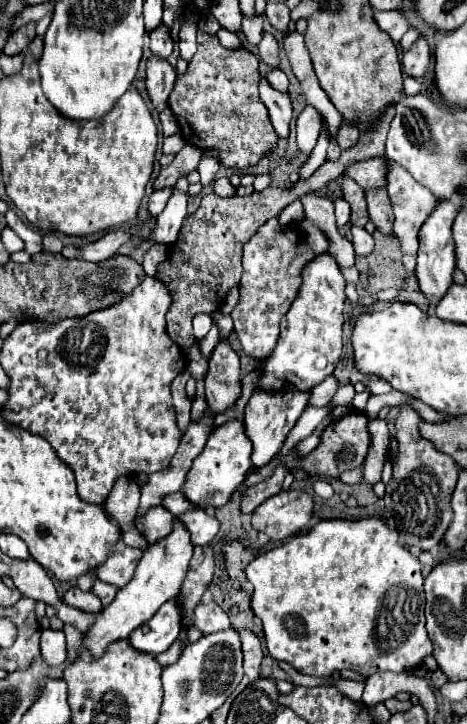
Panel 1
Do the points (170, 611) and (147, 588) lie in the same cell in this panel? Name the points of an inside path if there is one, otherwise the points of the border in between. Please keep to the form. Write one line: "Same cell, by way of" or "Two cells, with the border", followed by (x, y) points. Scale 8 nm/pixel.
Two cells, with the border (128, 640), (133, 630), (145, 625), (145, 622), (148, 622), (166, 601), (177, 598)

